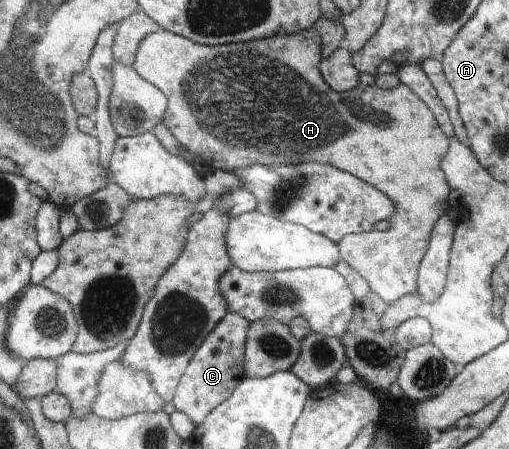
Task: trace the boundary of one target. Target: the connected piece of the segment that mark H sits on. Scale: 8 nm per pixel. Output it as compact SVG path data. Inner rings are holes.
M312 27L308 30L299 30L295 34L275 34L272 37L254 40L254 43L240 43L240 45L220 45L220 47L204 47L191 39L173 35L165 30L156 30L155 33L146 35L137 48L133 69L147 83L154 85L162 91L167 98L166 112L164 113L163 124L170 130L170 133L180 142L180 145L191 154L197 155L205 160L204 165L209 169L220 169L226 172L238 173L238 169L258 164L259 166L293 166L304 163L316 162L317 164L328 164L336 169L348 172L350 175L372 184L376 189L385 193L395 203L397 213L390 219L391 228L386 232L374 230L368 233L345 235L338 243L339 254L352 269L355 269L371 287L371 291L380 296L386 303L392 303L406 294L417 291L418 268L421 259L424 257L429 246L429 237L432 228L438 218L446 212L444 205L450 193L445 173L442 171L440 162L444 153L448 151L449 139L442 132L442 128L430 108L418 97L409 87L399 84L395 88L382 90L378 86L370 86L359 83L349 92L335 92L324 81L320 73L321 57L320 36Z

